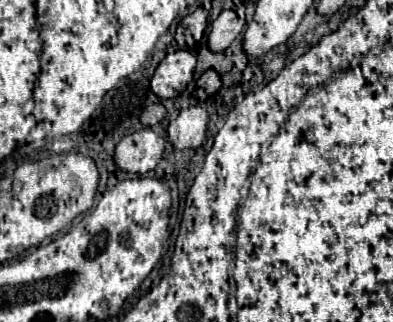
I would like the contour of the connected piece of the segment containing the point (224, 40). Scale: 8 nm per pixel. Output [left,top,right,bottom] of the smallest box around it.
[208,9,244,51]

